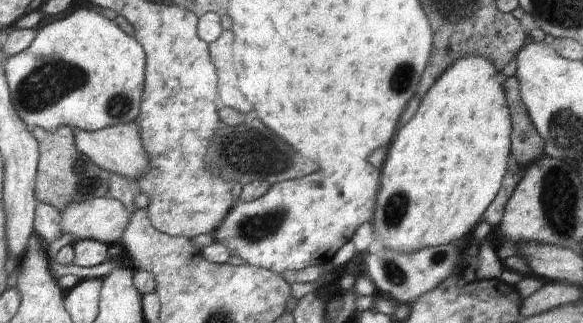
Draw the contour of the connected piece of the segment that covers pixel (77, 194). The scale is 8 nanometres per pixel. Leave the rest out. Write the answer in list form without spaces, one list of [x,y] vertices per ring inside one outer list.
[[[69,126],[59,130],[45,131],[42,127],[31,129],[36,137],[40,150],[38,175],[36,178],[36,201],[52,205],[60,213],[69,205],[92,200],[105,191],[110,173],[97,167],[89,156],[77,149],[75,132]]]

